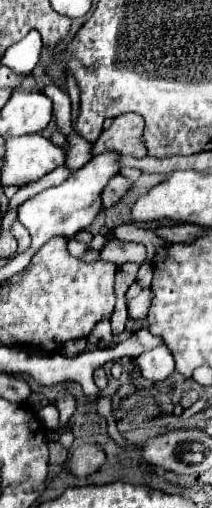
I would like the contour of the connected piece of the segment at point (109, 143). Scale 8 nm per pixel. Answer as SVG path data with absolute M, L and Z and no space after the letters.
M125 113L113 119L113 125L101 133L93 153L117 151L121 155L145 157L147 147L143 143L143 119L135 113Z

